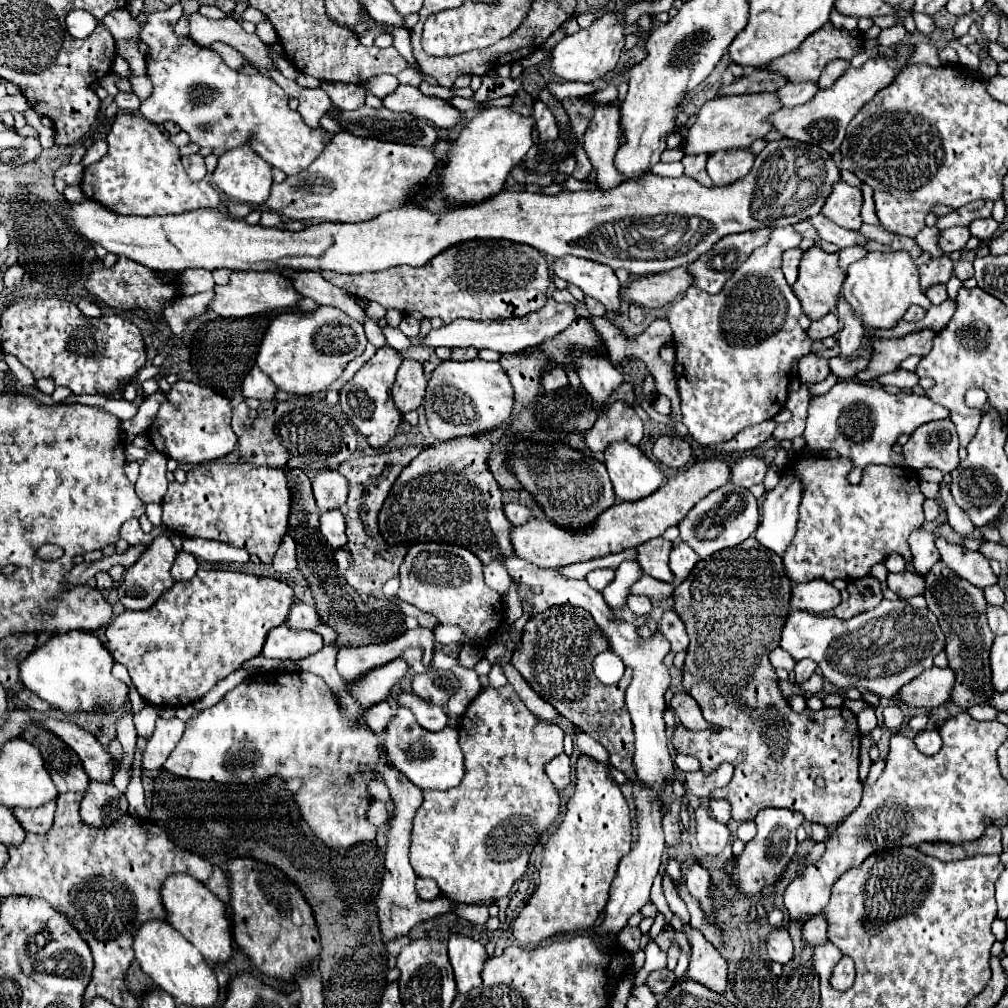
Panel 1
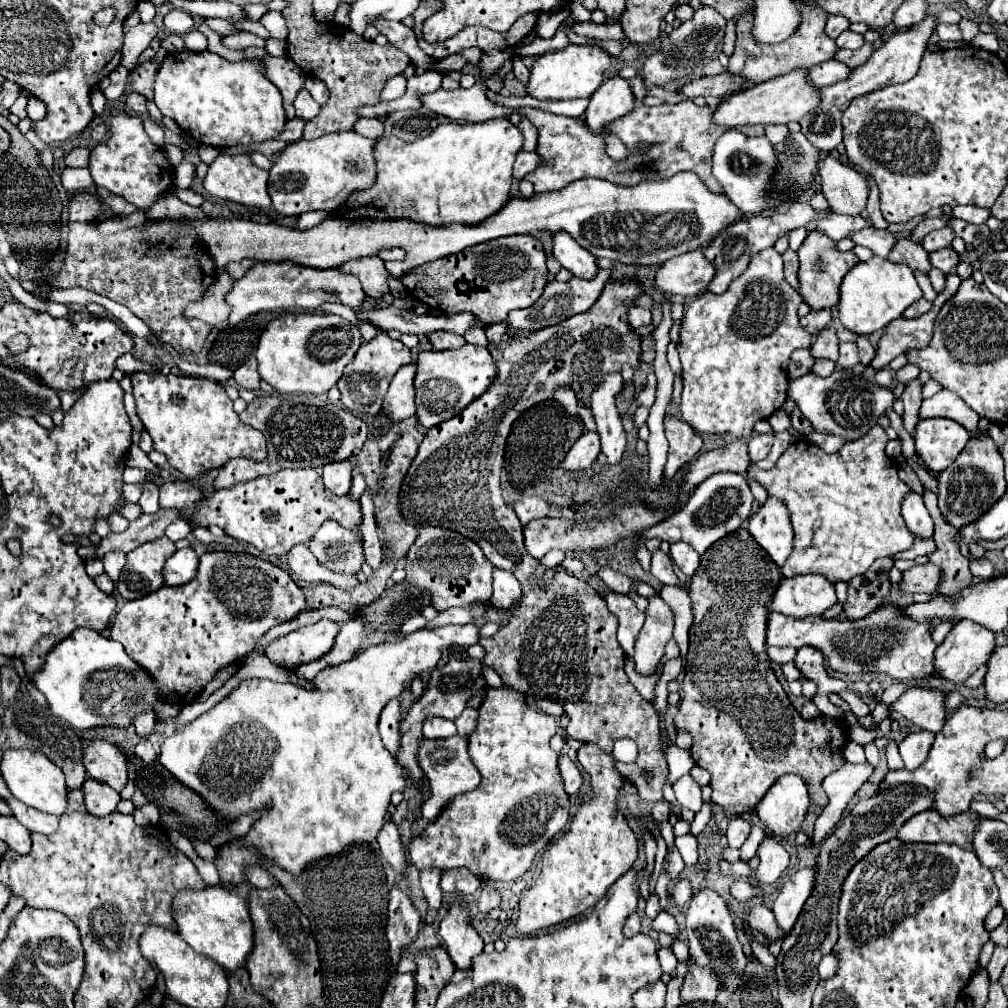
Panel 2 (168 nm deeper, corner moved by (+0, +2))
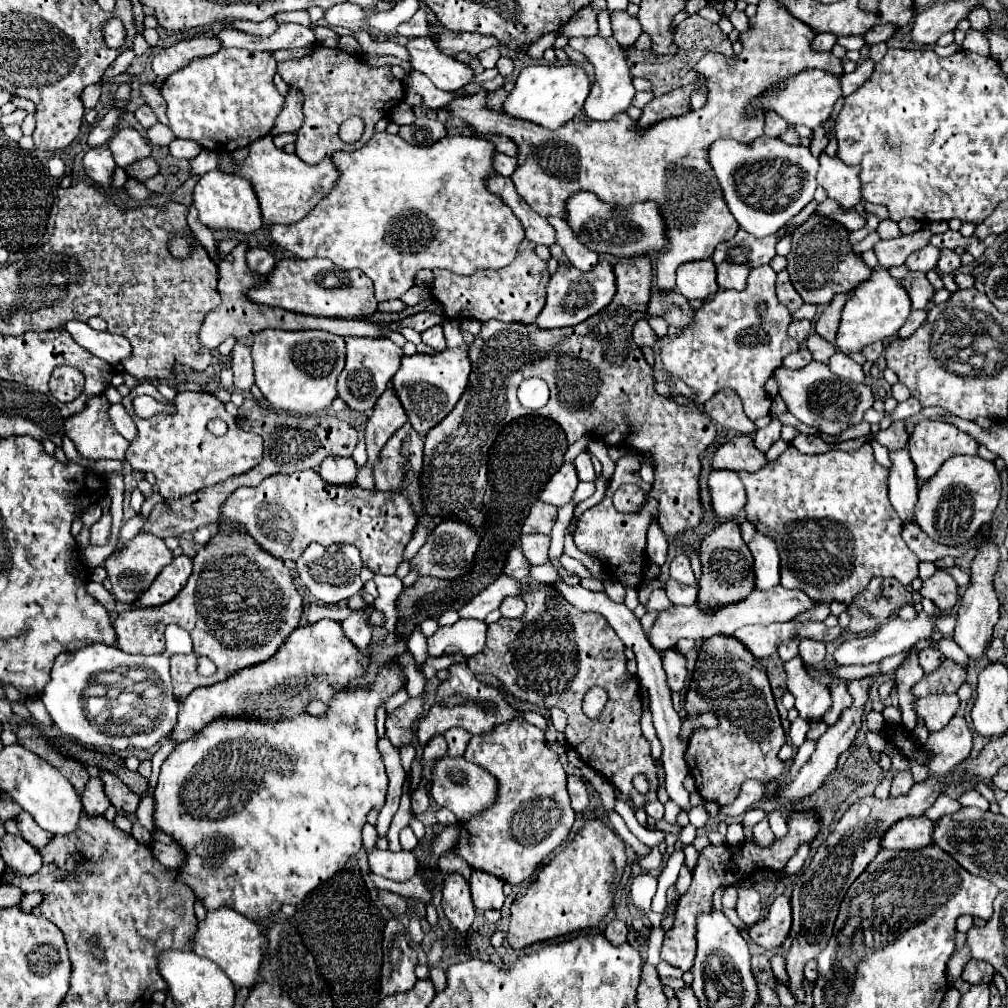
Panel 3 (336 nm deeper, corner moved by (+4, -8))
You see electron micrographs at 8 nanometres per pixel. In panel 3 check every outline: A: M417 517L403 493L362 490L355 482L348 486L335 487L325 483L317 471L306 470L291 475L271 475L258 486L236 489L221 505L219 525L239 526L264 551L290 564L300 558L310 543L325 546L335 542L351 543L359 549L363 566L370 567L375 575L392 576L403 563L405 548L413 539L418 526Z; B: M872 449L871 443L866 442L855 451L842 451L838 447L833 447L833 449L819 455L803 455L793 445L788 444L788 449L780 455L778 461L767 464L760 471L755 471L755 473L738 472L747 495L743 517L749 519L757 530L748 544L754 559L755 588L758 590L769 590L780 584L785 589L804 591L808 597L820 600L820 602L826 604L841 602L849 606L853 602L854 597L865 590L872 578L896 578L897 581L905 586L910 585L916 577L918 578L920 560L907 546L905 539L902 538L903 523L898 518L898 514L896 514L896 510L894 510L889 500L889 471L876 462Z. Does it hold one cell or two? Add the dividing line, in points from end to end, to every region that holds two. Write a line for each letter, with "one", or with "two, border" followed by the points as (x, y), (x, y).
A: one
B: two, border (757, 531), (759, 530), (767, 534), (775, 542), (780, 559), (780, 583)

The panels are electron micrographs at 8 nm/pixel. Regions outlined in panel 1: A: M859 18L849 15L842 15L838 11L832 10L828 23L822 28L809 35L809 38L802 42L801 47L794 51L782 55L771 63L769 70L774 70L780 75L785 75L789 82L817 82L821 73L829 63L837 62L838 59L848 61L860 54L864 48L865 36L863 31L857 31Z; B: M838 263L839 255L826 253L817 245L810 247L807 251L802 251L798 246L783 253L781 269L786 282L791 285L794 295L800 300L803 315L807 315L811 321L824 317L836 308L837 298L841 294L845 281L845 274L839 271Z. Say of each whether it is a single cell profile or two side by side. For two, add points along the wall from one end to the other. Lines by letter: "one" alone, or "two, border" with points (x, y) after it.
A: two, border (829, 19), (837, 28), (856, 30)
B: two, border (804, 251), (801, 254), (797, 276), (792, 285)

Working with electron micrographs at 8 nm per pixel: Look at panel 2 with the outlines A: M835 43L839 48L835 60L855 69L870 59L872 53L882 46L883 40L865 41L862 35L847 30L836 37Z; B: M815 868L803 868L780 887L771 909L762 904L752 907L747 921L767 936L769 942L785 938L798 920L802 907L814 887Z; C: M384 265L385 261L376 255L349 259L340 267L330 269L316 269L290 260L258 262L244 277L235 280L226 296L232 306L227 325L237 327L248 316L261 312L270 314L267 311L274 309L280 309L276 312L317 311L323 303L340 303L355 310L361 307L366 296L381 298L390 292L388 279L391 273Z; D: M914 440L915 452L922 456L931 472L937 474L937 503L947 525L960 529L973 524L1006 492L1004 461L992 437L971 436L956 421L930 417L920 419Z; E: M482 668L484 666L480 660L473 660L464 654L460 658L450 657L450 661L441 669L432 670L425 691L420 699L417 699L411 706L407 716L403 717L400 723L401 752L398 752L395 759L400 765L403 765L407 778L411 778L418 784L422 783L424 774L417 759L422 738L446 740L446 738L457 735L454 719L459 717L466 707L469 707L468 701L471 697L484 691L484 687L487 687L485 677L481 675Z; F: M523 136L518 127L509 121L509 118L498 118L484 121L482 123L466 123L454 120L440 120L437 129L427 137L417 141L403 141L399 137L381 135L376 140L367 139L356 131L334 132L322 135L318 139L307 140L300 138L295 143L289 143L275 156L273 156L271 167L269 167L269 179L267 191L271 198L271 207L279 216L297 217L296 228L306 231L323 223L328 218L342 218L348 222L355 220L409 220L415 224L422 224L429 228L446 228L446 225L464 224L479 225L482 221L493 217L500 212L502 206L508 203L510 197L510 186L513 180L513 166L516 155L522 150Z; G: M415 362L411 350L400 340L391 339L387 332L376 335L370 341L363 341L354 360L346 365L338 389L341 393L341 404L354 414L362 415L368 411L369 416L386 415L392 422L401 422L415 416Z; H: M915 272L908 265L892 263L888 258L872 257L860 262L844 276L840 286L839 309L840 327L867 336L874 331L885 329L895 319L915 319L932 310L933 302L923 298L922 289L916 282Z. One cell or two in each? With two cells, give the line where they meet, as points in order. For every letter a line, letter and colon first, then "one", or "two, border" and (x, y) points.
A: two, border (865, 42), (855, 49), (839, 49)
B: two, border (771, 907), (774, 923), (787, 933)
C: two, border (338, 268), (344, 272), (351, 273), (359, 281), (366, 295)
D: two, border (971, 436), (955, 457), (953, 463), (937, 474)
E: two, border (452, 722), (441, 716), (433, 715), (428, 717), (422, 725), (423, 737)
F: two, border (375, 140), (372, 147), (372, 184), (355, 189), (333, 210), (308, 210), (296, 216)
G: two, border (413, 362), (405, 363), (393, 375), (381, 402), (381, 411)
H: two, border (922, 298), (912, 302), (901, 313), (901, 316)

